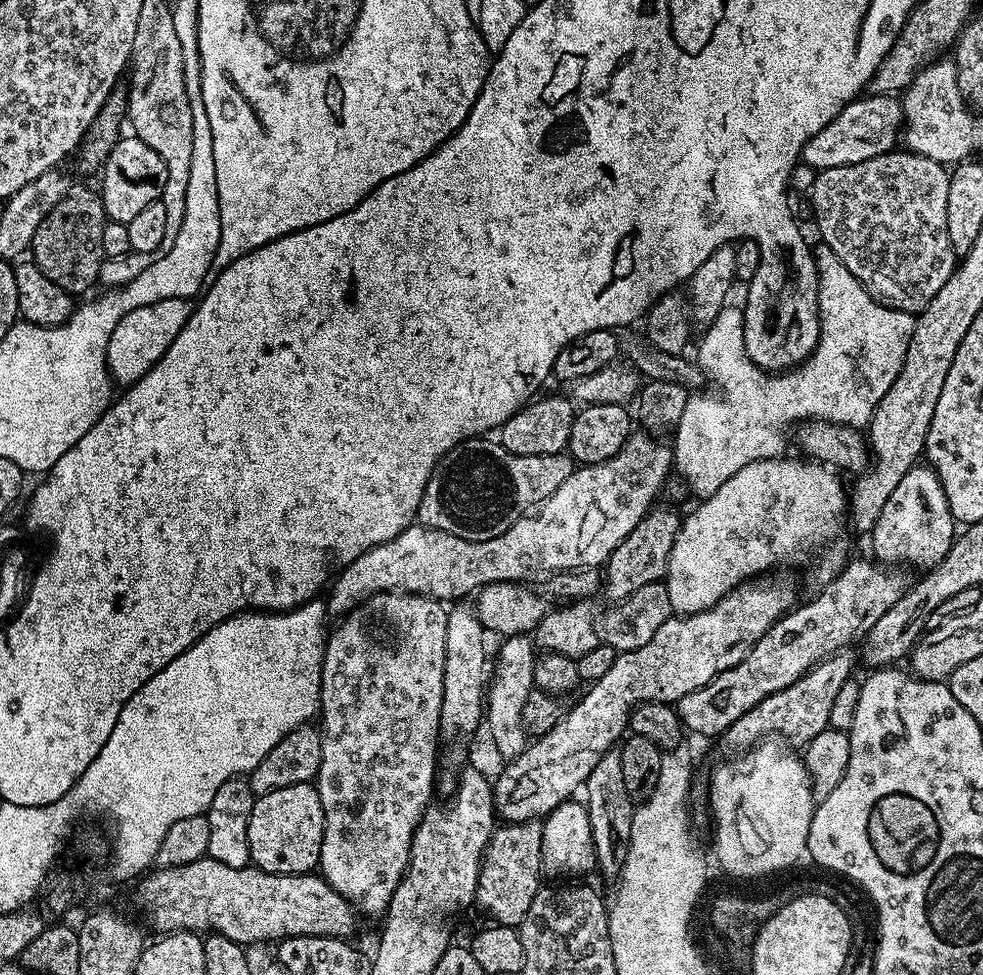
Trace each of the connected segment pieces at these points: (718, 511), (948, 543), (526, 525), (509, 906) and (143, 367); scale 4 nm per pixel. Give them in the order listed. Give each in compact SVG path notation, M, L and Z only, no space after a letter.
M777 458L774 460L759 460L758 462L750 462L750 466L742 466L742 470L738 470L738 474L734 474L730 478L726 478L726 482L722 482L722 486L718 486L718 490L714 490L714 494L710 494L709 496L703 497L699 501L700 505L697 506L696 509L693 510L689 516L685 515L683 519L680 521L680 529L678 530L678 534L674 538L674 546L670 550L670 558L668 559L668 571L666 573L666 583L668 585L668 593L670 594L670 604L672 606L673 613L679 614L680 616L690 616L694 615L696 612L706 611L708 608L713 608L716 603L722 597L727 595L728 592L734 590L735 587L739 586L741 583L747 580L751 580L753 578L760 578L763 577L765 574L771 573L773 570L771 568L776 568L779 564L788 564L791 562L792 559L795 558L799 552L804 552L807 548L816 548L819 544L824 544L827 540L836 540L840 536L840 531L843 530L844 526L844 516L846 520L846 513L849 511L850 508L850 496L849 493L846 491L844 492L844 484L842 481L839 480L837 473L833 471L831 467L828 467L826 464L817 463L813 459L809 458L799 458L800 460L784 460L785 458Z
M915 466L895 487L873 524L871 555L889 566L913 564L919 570L929 570L946 558L957 535L958 525L950 514L938 474L931 466Z
M644 430L633 431L614 458L601 464L577 467L570 478L566 478L566 482L562 482L562 486L558 486L558 490L554 490L554 494L550 494L550 498L539 505L540 516L524 515L521 520L514 522L514 526L510 526L510 530L498 534L498 538L486 538L486 542L478 542L426 528L419 522L413 523L412 527L402 530L402 534L390 538L390 542L382 542L382 546L366 550L366 554L359 556L335 577L336 585L335 580L331 585L332 597L326 600L327 611L347 614L376 592L416 592L420 596L431 596L433 600L449 602L459 596L471 597L494 582L524 582L527 576L536 576L539 572L551 574L571 568L600 568L609 554L632 533L634 526L638 526L641 518L648 515L654 504L652 499L659 492L661 495L673 471L671 447L660 440L663 439Z
M539 819L501 823L493 831L480 860L480 873L476 887L475 903L498 924L519 926L524 920L534 894L542 886L542 834L543 823Z
M175 296L128 311L110 336L107 347L109 375L122 386L133 384L138 378L144 377L161 360L162 354L170 348L170 343L174 342L174 338L185 328L195 305L191 297Z

